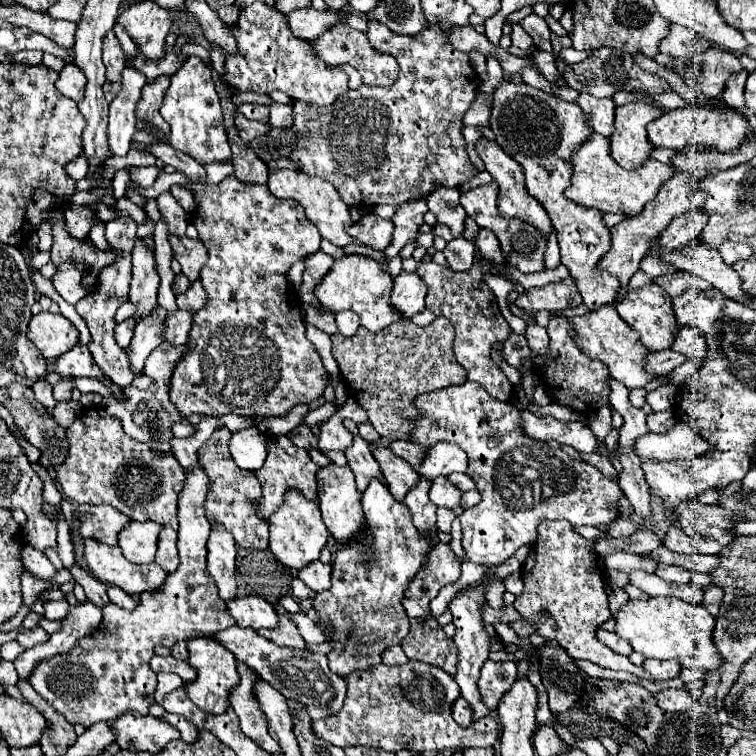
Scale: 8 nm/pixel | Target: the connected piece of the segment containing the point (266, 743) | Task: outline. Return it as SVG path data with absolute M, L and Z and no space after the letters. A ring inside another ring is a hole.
M237 661L237 671L241 675L241 683L231 691L231 707L239 715L241 731L267 753L283 753L279 749L279 743L269 737L267 721L259 709L259 703L253 697L253 685L257 673L249 669L243 661Z

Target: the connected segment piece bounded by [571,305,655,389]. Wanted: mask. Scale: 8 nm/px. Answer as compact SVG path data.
M603 305L597 311L589 311L587 315L571 317L571 323L575 327L575 343L579 345L579 349L595 359L601 359L611 369L611 377L621 381L627 389L645 387L655 379L653 373L645 371L645 359L651 351L639 345L639 335L619 317L613 305Z

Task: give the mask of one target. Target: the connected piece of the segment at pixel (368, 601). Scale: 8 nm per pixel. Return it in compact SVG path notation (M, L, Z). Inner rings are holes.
M373 479L363 493L363 513L369 531L359 535L357 541L337 549L333 561L333 585L313 597L313 607L319 617L333 623L333 639L343 645L335 645L327 655L329 669L341 677L381 663L381 653L389 645L399 645L409 633L409 617L401 605L403 589L421 569L427 545L431 545L431 541L415 529L411 511L395 501L389 489L377 479Z

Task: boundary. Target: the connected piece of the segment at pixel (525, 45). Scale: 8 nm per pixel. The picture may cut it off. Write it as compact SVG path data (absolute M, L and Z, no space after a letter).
M519 24L512 25L511 33L512 45L520 49L528 49L531 47L531 37L522 29Z

